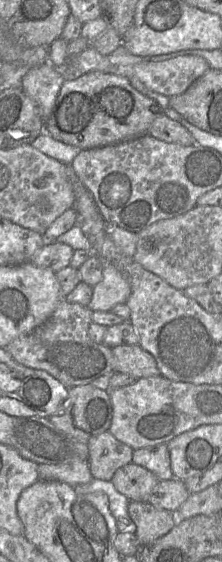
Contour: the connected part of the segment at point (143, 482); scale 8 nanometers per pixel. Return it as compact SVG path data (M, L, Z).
M130 462L116 470L111 483L130 501L148 501L159 479L146 468Z

